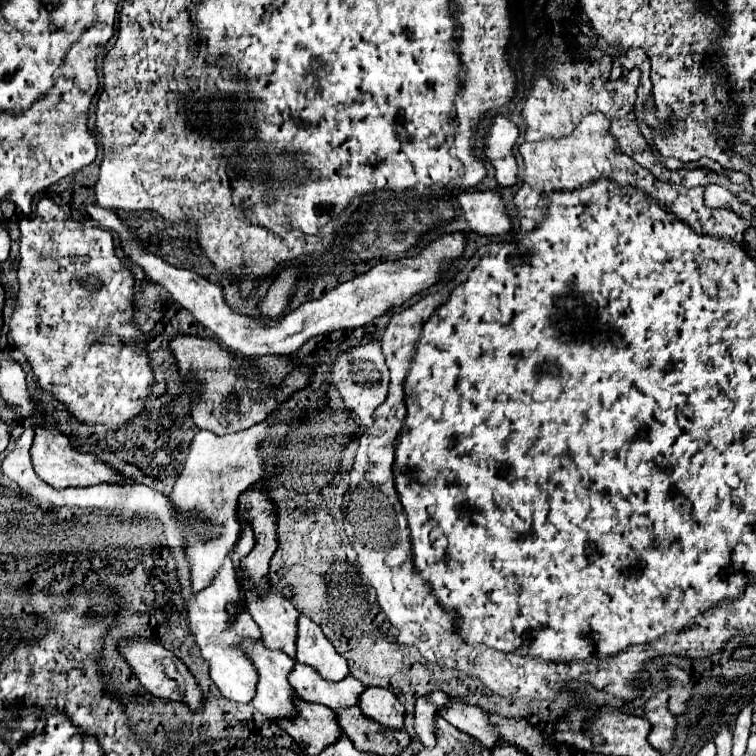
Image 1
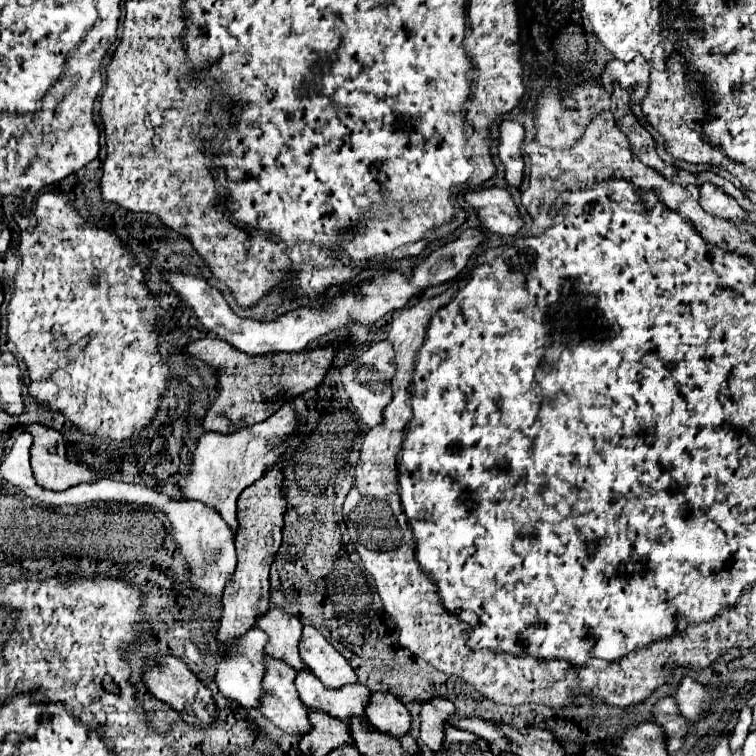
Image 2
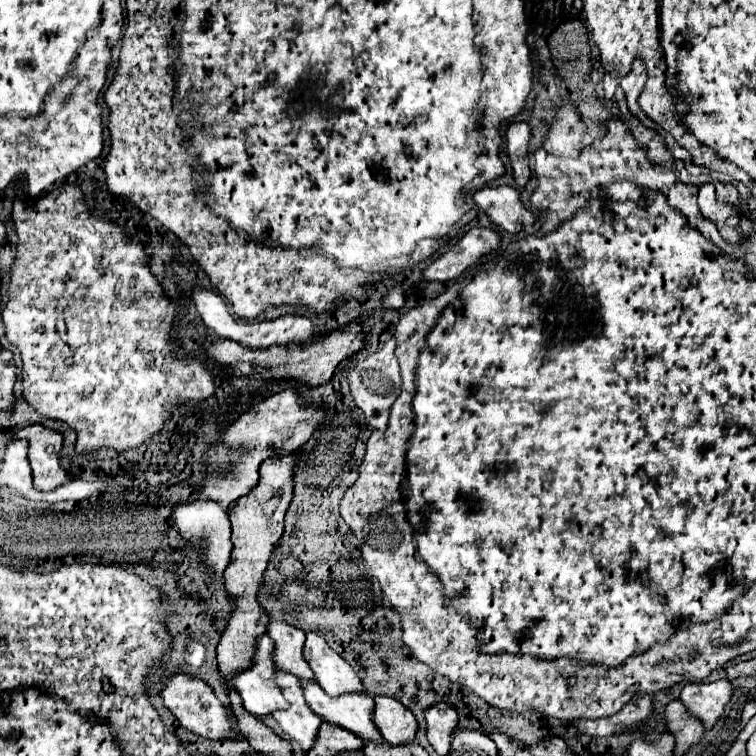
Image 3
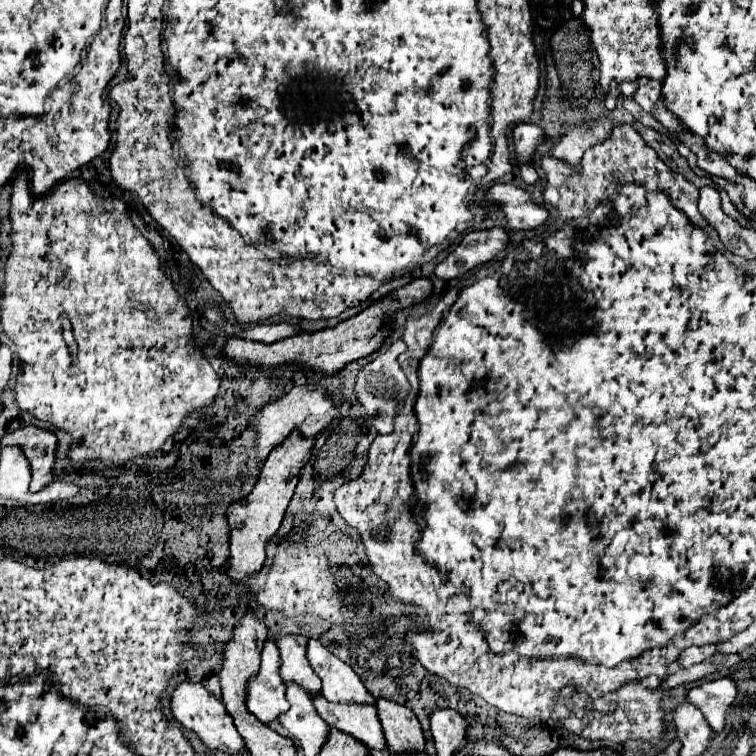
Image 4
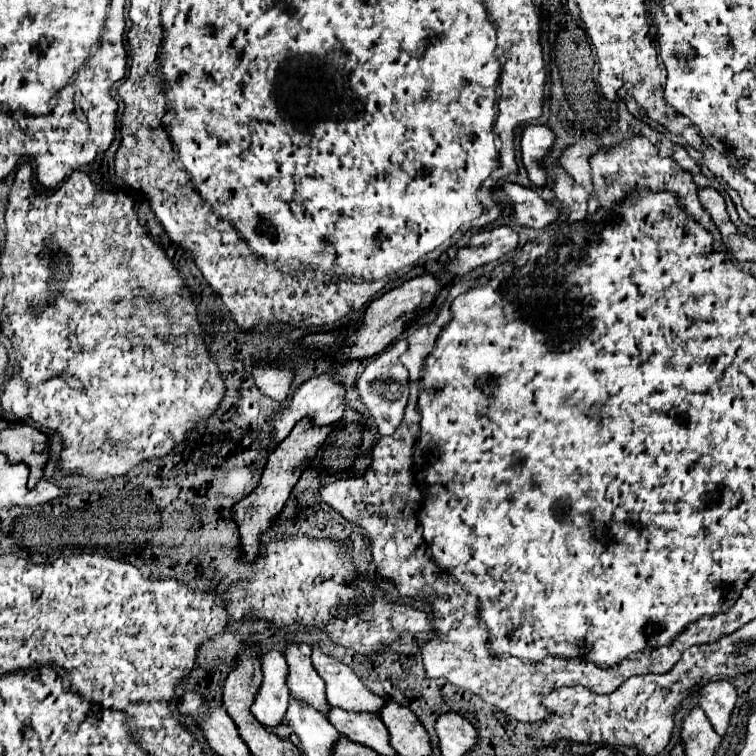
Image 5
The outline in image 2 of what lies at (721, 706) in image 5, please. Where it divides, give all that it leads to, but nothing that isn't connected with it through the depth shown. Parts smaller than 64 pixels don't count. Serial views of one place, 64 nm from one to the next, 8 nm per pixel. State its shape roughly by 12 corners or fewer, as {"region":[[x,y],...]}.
{"region":[[684,676],[674,698],[688,720],[698,720],[722,688]]}

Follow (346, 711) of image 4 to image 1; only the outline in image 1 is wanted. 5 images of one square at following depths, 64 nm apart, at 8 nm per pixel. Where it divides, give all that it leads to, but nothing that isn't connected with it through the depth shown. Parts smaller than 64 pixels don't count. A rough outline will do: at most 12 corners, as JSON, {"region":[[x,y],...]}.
{"region":[[296,662],[290,684],[302,700],[332,710],[358,704],[354,676],[332,684]]}

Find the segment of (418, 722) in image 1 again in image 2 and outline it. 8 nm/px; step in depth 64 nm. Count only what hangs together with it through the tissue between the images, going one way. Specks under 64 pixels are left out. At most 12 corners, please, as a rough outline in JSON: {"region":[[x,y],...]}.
{"region":[[432,698],[420,708],[420,738],[434,752],[454,704]]}

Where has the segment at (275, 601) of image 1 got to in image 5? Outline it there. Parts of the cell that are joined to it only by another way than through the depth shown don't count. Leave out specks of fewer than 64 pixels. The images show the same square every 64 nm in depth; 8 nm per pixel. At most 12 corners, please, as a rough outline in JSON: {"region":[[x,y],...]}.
{"region":[[304,642],[286,644],[292,696],[326,714],[324,680]]}

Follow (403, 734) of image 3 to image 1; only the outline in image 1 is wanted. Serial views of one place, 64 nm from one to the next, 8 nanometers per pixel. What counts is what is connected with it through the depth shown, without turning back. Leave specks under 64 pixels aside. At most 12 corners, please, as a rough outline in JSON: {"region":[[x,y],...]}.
{"region":[[368,686],[360,694],[364,716],[394,730],[404,706],[390,690]]}

